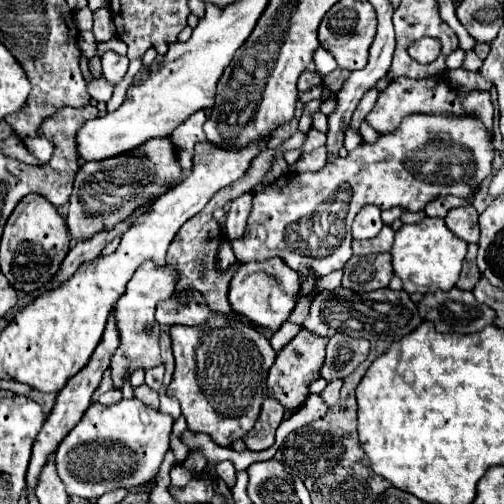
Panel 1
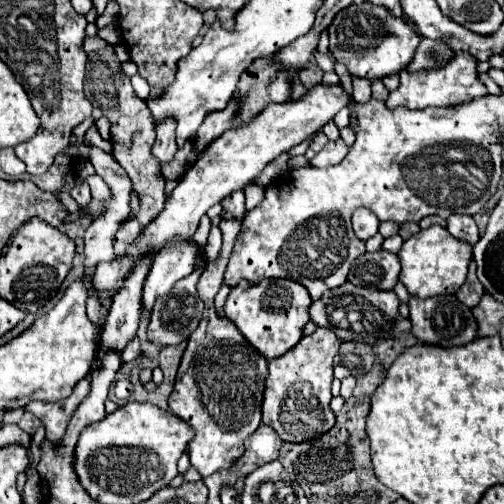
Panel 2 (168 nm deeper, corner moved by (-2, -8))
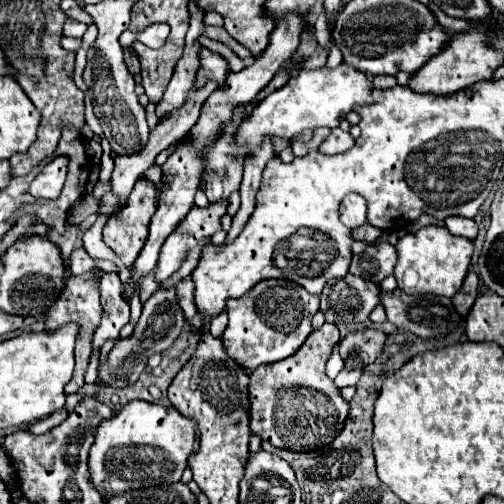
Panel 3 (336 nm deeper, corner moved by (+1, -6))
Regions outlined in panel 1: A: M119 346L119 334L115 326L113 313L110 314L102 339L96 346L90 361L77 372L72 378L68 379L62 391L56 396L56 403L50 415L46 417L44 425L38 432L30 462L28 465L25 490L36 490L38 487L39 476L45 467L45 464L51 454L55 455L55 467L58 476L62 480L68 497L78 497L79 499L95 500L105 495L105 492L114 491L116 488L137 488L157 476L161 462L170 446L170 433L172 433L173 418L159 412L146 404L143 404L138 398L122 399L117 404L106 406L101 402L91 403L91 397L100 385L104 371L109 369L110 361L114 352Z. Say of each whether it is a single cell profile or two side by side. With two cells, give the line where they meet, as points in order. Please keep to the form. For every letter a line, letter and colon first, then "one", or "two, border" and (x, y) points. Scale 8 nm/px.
A: two, border (91, 403), (57, 445), (54, 453)

